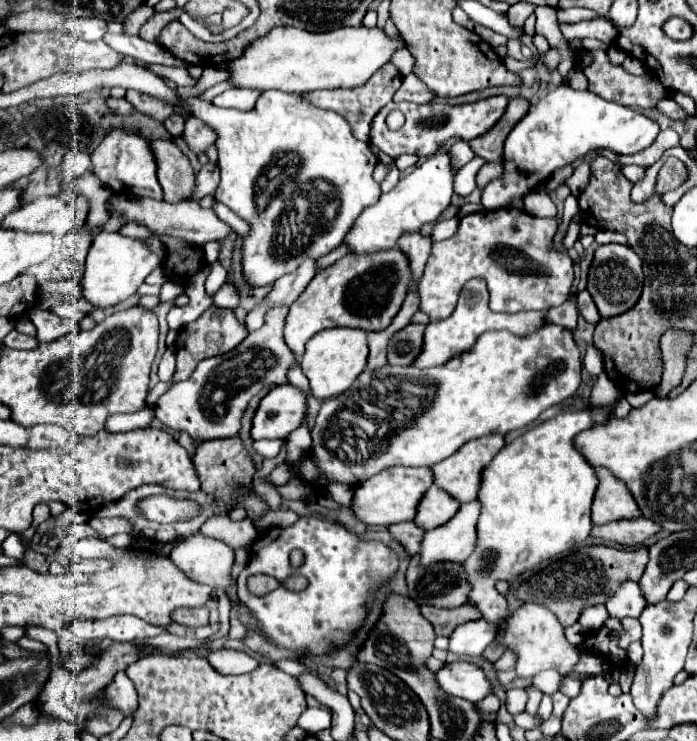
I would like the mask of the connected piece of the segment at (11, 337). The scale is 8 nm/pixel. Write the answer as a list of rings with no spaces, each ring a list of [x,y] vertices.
[[[11,330],[11,332],[3,338],[3,344],[9,346],[9,348],[17,348],[17,350],[33,350],[33,348],[37,346],[37,338],[19,334],[17,330]]]

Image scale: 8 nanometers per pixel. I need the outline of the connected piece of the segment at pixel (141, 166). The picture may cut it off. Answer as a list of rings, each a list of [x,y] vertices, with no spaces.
[[[125,130],[109,132],[109,136],[91,154],[91,168],[99,176],[99,180],[105,182],[107,186],[115,184],[131,194],[149,194],[149,198],[153,200],[163,200],[163,192],[155,176],[155,160],[149,148],[149,140],[139,136],[137,132]]]

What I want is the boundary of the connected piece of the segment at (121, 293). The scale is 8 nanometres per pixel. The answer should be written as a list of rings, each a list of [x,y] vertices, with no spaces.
[[[99,232],[93,238],[93,244],[85,260],[85,272],[81,276],[83,298],[97,310],[113,308],[115,304],[135,294],[137,288],[145,282],[147,274],[157,266],[159,266],[157,256],[149,252],[141,240],[125,238],[117,232]]]

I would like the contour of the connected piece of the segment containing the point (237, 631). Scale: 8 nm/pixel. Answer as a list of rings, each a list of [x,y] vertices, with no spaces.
[[[231,616],[231,630],[229,630],[229,638],[233,638],[233,640],[245,640],[245,636],[247,636],[245,626],[237,620],[237,616]]]

